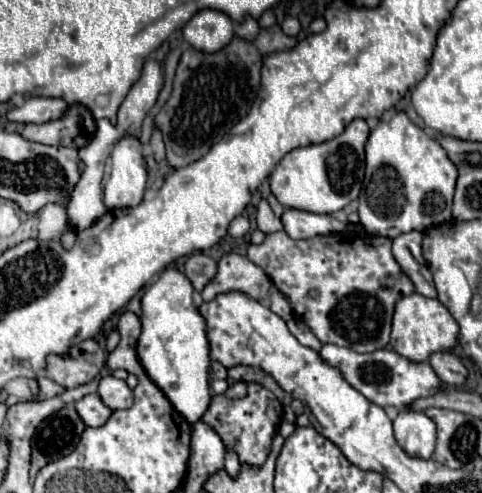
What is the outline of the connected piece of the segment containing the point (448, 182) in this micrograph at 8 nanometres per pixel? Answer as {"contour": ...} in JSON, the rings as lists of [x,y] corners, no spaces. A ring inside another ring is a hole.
{"contour":[[[396,112],[392,120],[378,122],[366,142],[364,196],[360,196],[360,224],[372,236],[396,238],[410,230],[428,230],[452,220],[452,198],[458,168],[446,150],[432,140],[406,112]]]}

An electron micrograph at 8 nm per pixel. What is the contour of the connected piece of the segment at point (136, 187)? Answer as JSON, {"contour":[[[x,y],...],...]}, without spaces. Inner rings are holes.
{"contour":[[[126,136],[112,150],[112,174],[104,186],[104,204],[108,210],[132,208],[144,200],[148,170],[142,144],[136,136]]]}

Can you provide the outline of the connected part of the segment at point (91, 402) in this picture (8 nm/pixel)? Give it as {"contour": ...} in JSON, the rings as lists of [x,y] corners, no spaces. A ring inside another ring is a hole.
{"contour":[[[88,394],[82,400],[78,400],[76,410],[80,418],[86,422],[86,426],[92,426],[92,428],[104,426],[112,414],[112,410],[100,400],[98,394]]]}

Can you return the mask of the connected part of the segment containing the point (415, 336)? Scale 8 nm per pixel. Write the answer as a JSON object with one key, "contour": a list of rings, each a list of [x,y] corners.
{"contour":[[[410,294],[396,304],[390,348],[410,362],[426,362],[434,352],[448,352],[458,344],[458,322],[442,306],[440,300],[426,298],[422,294]]]}

